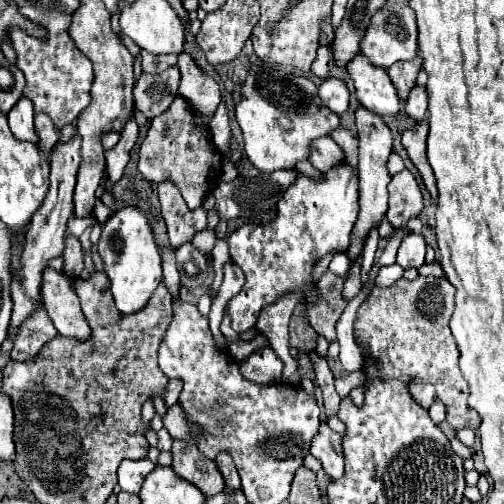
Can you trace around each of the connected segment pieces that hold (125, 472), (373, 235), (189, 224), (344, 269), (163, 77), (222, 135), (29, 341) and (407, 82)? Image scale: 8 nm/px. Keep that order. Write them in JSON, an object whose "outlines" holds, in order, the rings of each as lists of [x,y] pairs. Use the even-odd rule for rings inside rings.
{"outlines":[[[[141,458],[141,460],[125,460],[121,462],[121,466],[117,468],[117,482],[121,486],[123,492],[131,492],[137,494],[141,490],[141,484],[145,480],[145,476],[155,468],[155,464],[149,458]]],[[[377,230],[369,232],[365,248],[363,248],[363,260],[361,260],[361,284],[365,284],[369,280],[369,270],[373,266],[373,258],[377,252],[377,244],[379,244],[379,234]]],[[[171,182],[157,186],[161,216],[167,226],[167,236],[173,248],[189,242],[199,230],[207,228],[207,211],[203,208],[189,210],[181,198],[181,192]]],[[[345,252],[337,253],[329,264],[329,270],[335,272],[337,276],[345,276],[350,269],[350,260]]],[[[167,68],[161,74],[143,74],[133,90],[135,108],[141,110],[149,120],[163,114],[177,96],[179,68]]],[[[225,102],[219,104],[217,114],[213,116],[213,122],[209,122],[209,132],[215,142],[215,148],[223,154],[223,158],[229,158],[229,138],[231,138],[231,128],[227,122],[227,108]]],[[[37,306],[15,334],[13,348],[11,348],[11,360],[25,362],[25,360],[35,358],[41,346],[49,342],[53,336],[57,336],[53,322],[49,322],[49,316],[45,314],[45,310]]],[[[411,60],[411,62],[397,62],[393,64],[387,74],[393,82],[393,86],[397,88],[397,94],[401,98],[401,102],[407,100],[409,96],[409,90],[415,86],[415,80],[417,80],[417,74],[421,70],[421,64],[417,60]]]]}

